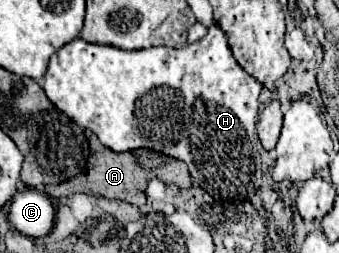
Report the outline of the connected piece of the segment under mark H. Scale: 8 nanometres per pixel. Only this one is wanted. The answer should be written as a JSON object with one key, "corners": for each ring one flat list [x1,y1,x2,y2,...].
{"corners":[[212,25,206,37,182,49,148,47,124,51,112,45,86,43,76,37,50,57,42,89,62,113,82,129,90,129,108,149,132,151,146,147,184,161,196,185,216,201,246,201,262,183,260,155,256,149,256,115,262,83,238,65,218,25]]}

